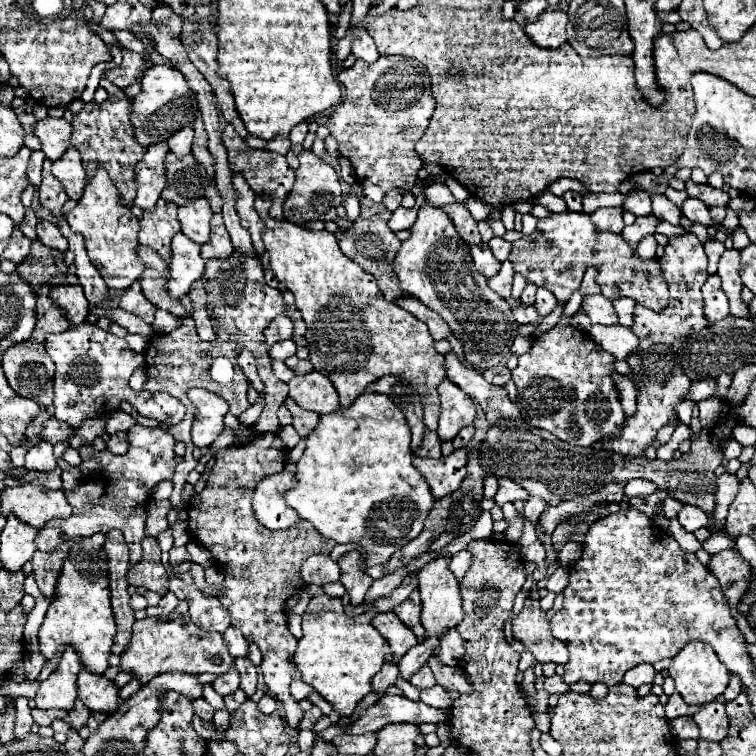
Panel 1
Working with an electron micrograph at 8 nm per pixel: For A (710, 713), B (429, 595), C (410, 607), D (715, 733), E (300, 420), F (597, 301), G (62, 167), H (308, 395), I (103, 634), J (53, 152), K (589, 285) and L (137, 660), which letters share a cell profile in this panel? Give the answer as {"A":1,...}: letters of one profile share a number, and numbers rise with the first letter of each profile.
{"A":1,"B":2,"C":3,"D":1,"E":4,"F":5,"G":6,"H":7,"I":8,"J":9,"K":10,"L":11}

